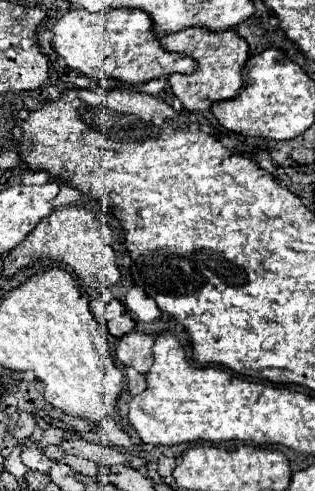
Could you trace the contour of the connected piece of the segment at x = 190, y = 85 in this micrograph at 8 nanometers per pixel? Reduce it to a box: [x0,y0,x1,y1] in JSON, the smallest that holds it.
[160,28,248,110]

